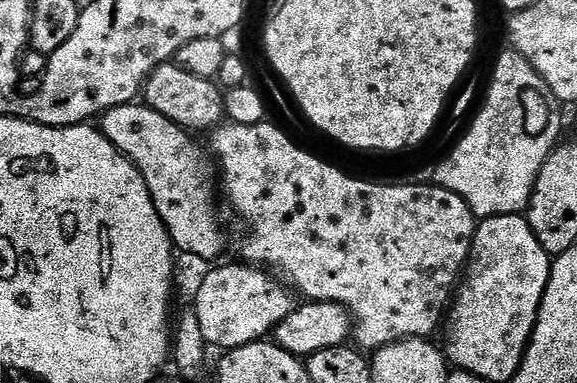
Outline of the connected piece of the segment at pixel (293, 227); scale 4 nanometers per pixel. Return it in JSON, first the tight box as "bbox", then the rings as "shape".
{"bbox":[209,124,478,351],"shape":[[[223,124],[213,130],[212,136],[214,138],[210,141],[211,146],[209,145],[213,160],[216,162],[217,172],[220,174],[221,196],[222,193],[226,196],[231,211],[246,224],[246,233],[250,236],[242,241],[241,260],[247,265],[273,271],[275,274],[283,273],[283,275],[278,275],[289,282],[295,294],[301,295],[303,293],[303,298],[306,301],[327,301],[328,303],[345,305],[350,310],[351,317],[354,318],[352,337],[355,342],[358,340],[356,345],[359,350],[377,351],[384,348],[385,345],[391,345],[397,341],[433,338],[438,324],[441,321],[443,324],[444,318],[451,308],[456,286],[459,284],[470,260],[470,248],[474,242],[474,232],[478,230],[478,221],[474,216],[472,207],[468,207],[468,203],[464,203],[464,199],[460,199],[460,195],[448,190],[443,192],[435,189],[380,189],[347,180],[339,171],[337,164],[330,162],[329,165],[328,162],[321,161],[317,157],[317,152],[314,151],[309,154],[300,153],[298,149],[294,149],[290,145],[292,137],[285,128],[277,129],[276,126],[270,124]]]}

